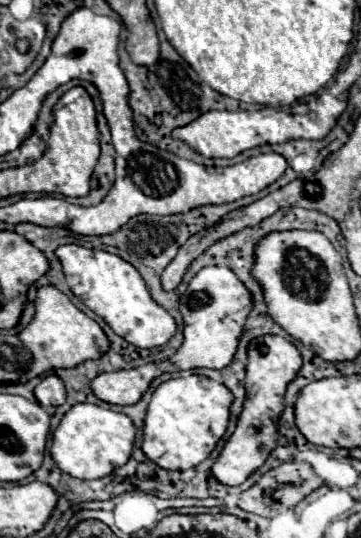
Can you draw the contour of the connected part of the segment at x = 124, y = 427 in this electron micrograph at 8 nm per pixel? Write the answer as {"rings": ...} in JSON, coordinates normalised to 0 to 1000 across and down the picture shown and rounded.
{"rings":[[[205,751],[166,781],[144,807],[139,848],[150,862],[222,892],[266,892],[305,881],[316,870],[349,862],[366,844],[377,796],[349,770],[266,755],[266,751]]]}

